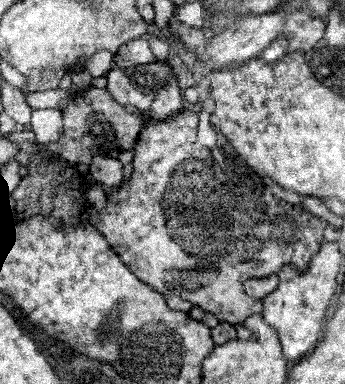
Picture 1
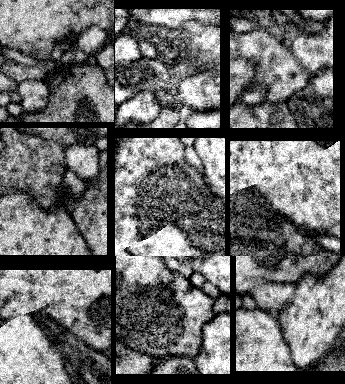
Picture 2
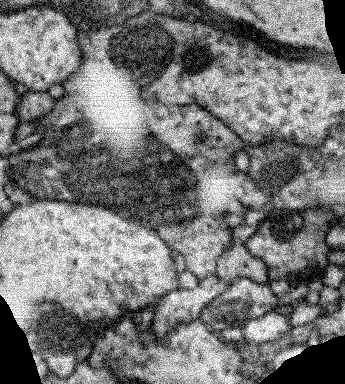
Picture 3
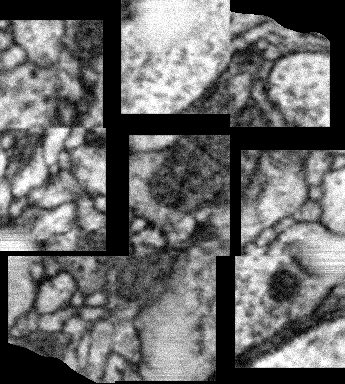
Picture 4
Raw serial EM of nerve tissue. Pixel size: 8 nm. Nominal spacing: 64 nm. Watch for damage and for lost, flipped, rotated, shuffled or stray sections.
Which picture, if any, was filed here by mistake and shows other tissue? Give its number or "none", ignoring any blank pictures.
none

